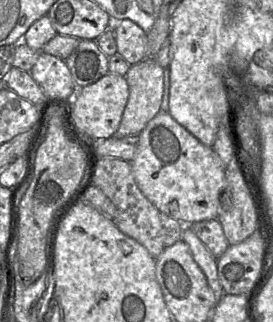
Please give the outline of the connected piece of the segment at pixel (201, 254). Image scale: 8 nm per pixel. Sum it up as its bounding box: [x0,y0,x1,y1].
[181,225,225,301]

